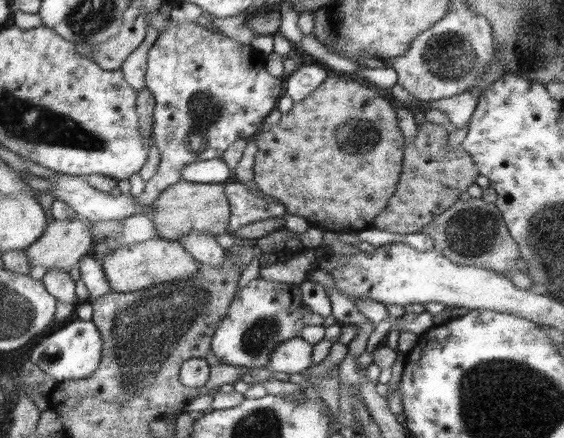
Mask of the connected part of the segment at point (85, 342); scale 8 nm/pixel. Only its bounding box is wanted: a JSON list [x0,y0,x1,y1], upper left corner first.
[30,319,103,382]

